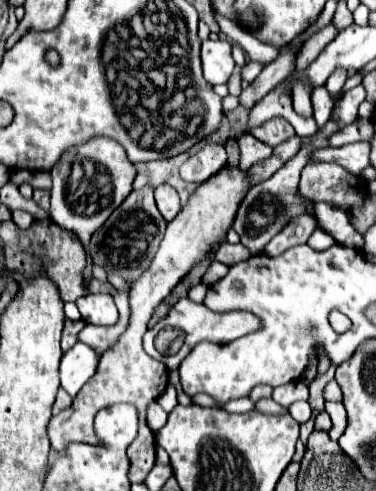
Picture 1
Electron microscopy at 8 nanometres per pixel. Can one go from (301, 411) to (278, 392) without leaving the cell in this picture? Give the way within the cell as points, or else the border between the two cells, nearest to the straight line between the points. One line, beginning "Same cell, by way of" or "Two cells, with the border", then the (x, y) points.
Two cells, with the border (288, 408), (292, 404), (295, 404), (295, 401), (308, 400)

